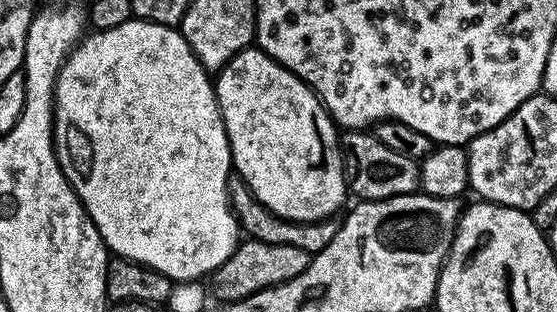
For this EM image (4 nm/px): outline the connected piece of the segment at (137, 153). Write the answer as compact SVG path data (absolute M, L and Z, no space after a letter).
M134 19L119 23L119 27L111 27L111 31L93 31L90 34L90 37L88 34L84 40L74 45L57 73L53 92L53 146L59 159L59 167L76 191L77 198L91 215L110 254L146 265L148 269L167 275L174 283L208 278L236 251L239 244L239 226L227 195L233 156L229 150L227 131L221 118L221 108L211 74L202 67L199 59L195 59L195 51L191 51L187 39L183 39L180 28L171 25Z

